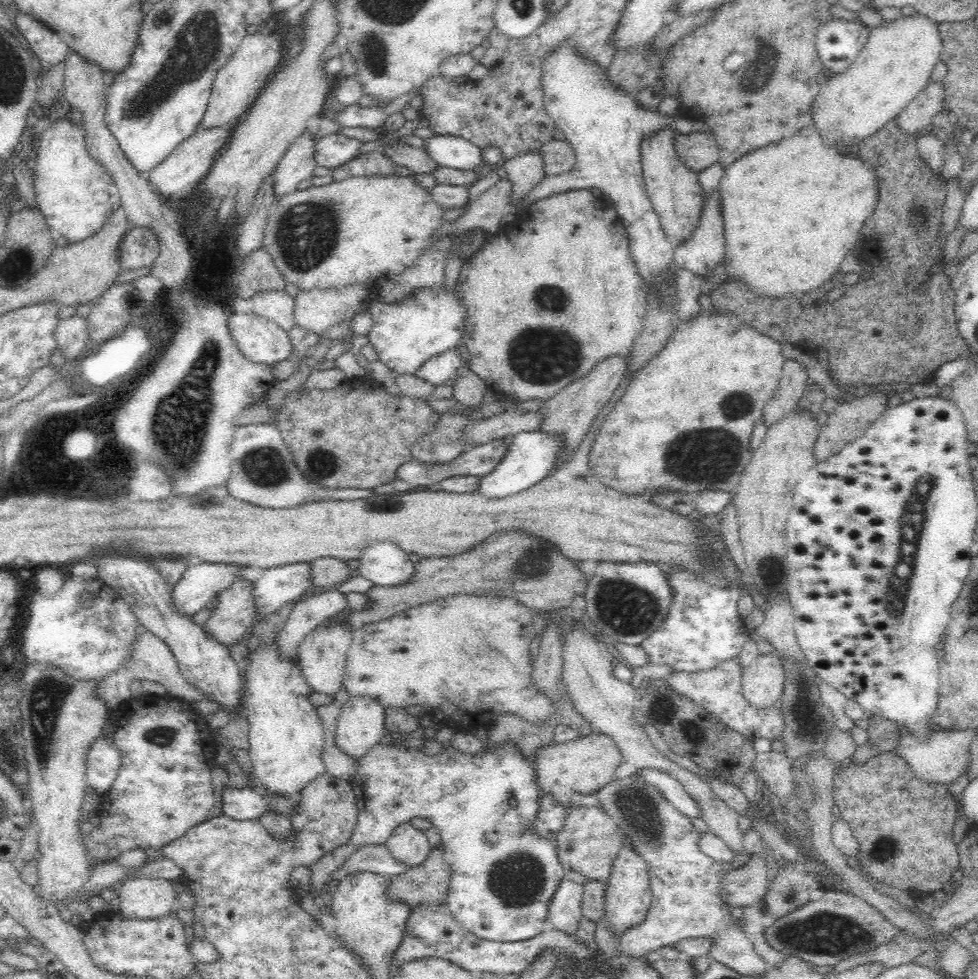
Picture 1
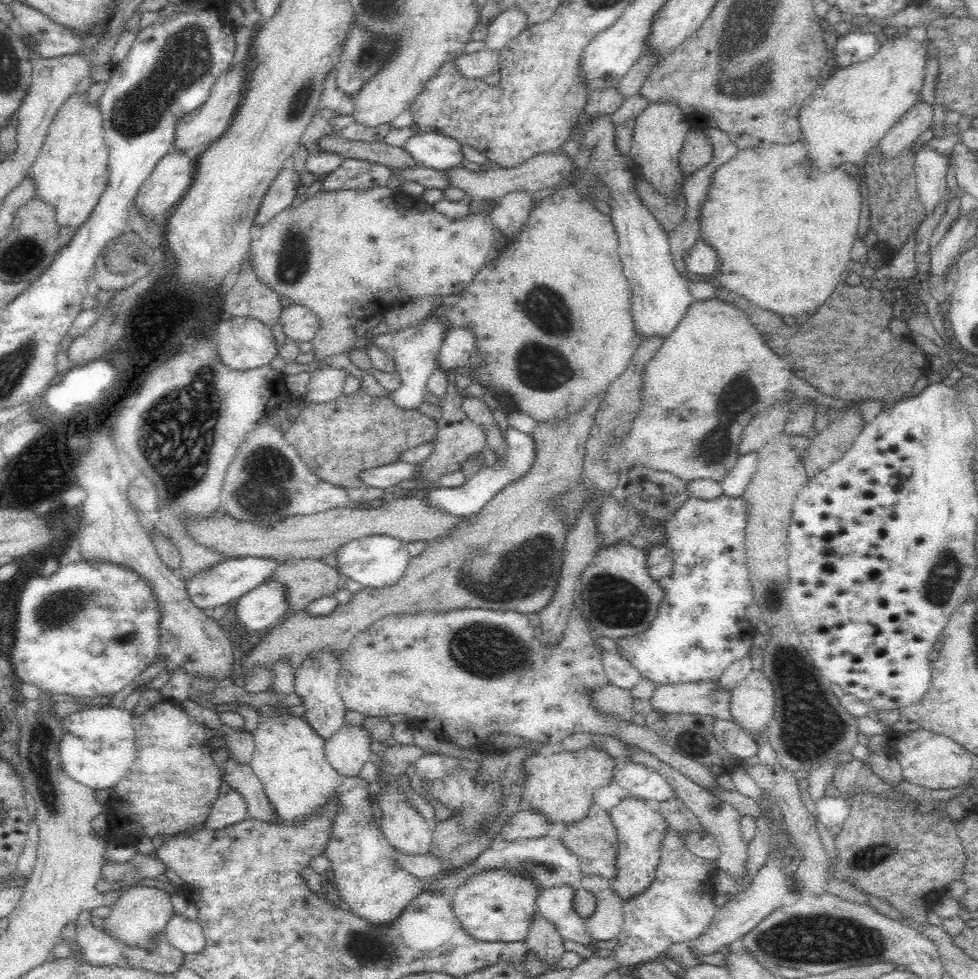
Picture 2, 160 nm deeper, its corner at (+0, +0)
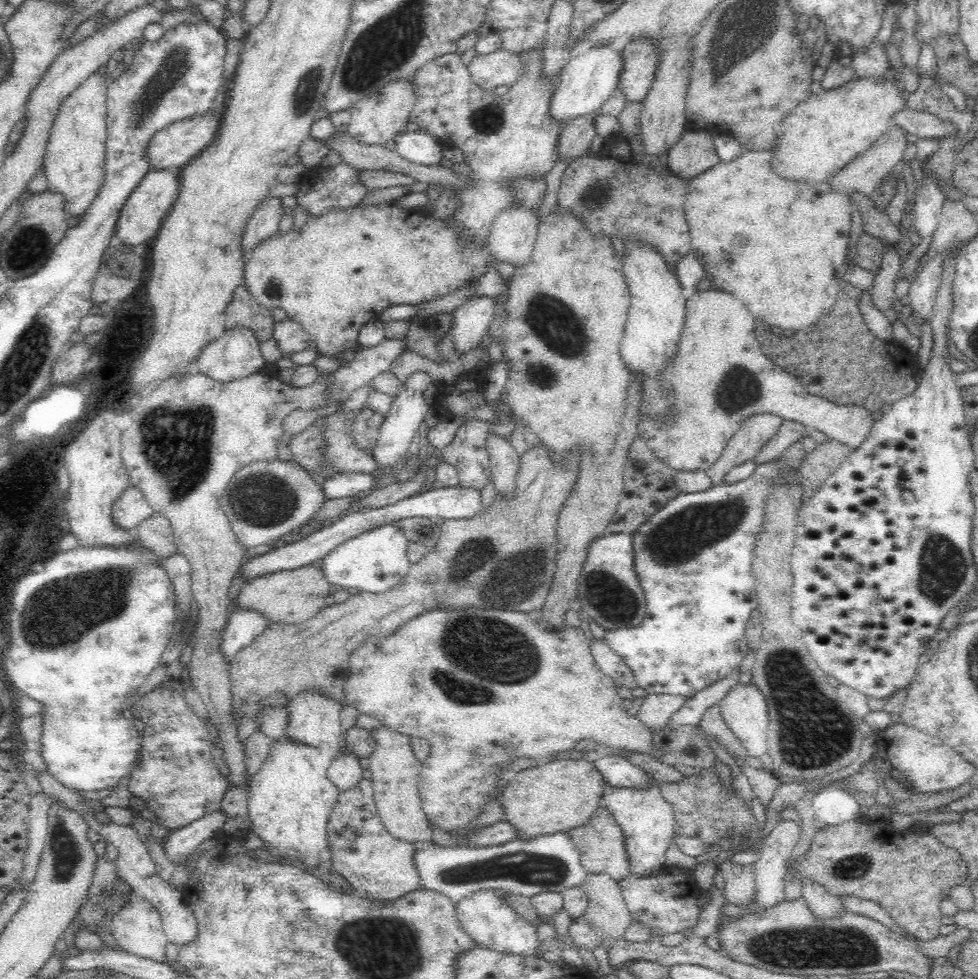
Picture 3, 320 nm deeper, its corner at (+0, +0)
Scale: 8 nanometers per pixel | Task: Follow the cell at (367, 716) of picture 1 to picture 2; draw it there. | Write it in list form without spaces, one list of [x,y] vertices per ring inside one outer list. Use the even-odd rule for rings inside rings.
[[[345,722],[325,741],[325,755],[340,778],[358,777],[360,769],[369,761],[371,738],[362,725]]]

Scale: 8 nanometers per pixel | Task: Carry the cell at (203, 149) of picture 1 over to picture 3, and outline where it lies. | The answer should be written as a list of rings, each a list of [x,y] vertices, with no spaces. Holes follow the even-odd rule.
[[[177,170],[149,171],[140,185],[134,188],[126,206],[118,217],[116,226],[116,236],[124,245],[136,247],[140,244],[149,244],[161,228],[163,218],[170,214],[172,204],[178,198],[180,190],[180,174]]]

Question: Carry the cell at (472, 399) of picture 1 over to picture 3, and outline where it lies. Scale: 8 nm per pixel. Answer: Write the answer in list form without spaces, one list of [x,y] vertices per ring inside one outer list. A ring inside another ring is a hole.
[[[490,432],[486,439],[485,447],[489,454],[489,467],[495,493],[508,498],[516,490],[516,472],[521,458],[518,457],[511,441],[493,432]]]

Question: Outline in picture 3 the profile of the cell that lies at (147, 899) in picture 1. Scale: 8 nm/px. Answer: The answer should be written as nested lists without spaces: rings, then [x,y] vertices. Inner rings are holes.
[[[133,895],[114,916],[110,932],[115,938],[115,944],[126,952],[130,952],[140,958],[148,958],[153,961],[166,962],[165,946],[168,944],[163,932],[161,914],[146,899]]]

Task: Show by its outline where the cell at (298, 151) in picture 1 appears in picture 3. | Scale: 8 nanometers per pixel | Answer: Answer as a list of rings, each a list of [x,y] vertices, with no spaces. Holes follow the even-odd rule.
[[[269,196],[254,210],[252,215],[248,216],[241,248],[244,258],[247,258],[256,246],[277,234],[279,222],[287,212],[287,209],[282,207],[281,200],[282,198]]]

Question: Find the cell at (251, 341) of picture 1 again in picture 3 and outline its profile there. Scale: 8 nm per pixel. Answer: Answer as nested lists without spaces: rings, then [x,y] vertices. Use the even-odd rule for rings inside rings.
[[[236,326],[226,330],[223,336],[206,345],[199,359],[196,360],[194,370],[201,372],[218,382],[230,382],[258,372],[266,363],[260,350],[260,340],[247,328]]]

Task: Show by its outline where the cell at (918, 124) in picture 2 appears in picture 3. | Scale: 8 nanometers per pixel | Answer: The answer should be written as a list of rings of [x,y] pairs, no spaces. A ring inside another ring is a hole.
[[[894,126],[886,131],[874,144],[870,145],[870,148],[861,152],[850,164],[846,165],[846,168],[842,168],[842,171],[828,181],[832,184],[832,191],[846,195],[858,192],[871,198],[880,180],[884,179],[892,171],[892,168],[902,160],[903,152],[908,144],[907,133],[907,130],[901,126]]]

